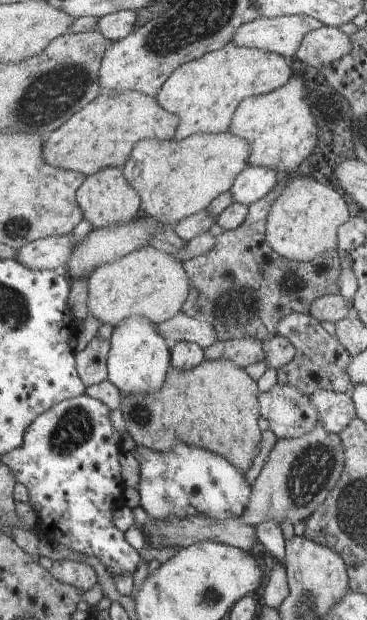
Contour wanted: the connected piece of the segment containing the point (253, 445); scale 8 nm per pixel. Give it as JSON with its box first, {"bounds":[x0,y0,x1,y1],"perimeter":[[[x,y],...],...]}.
{"bounds":[121,358,263,473],"perimeter":[[[229,358],[203,360],[197,367],[190,370],[169,368],[163,387],[147,395],[133,396],[123,394],[121,411],[125,418],[127,432],[134,441],[155,450],[165,452],[177,442],[198,445],[226,457],[243,473],[251,467],[255,459],[257,445],[261,443],[261,427],[259,417],[263,416],[260,407],[259,385],[257,381]]]}

